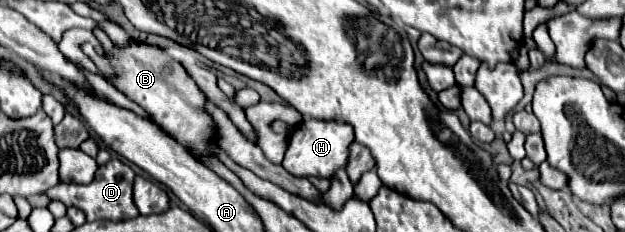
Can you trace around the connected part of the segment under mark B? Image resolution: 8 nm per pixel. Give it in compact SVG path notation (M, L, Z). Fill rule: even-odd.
M85 43L83 51L95 61L95 65L111 79L111 83L119 91L123 91L129 99L133 99L143 109L147 109L167 135L171 135L191 153L197 153L197 155L211 153L207 141L215 139L215 131L213 131L211 117L203 111L205 97L203 93L199 93L199 87L187 75L183 65L171 59L165 49L141 43L141 45L131 45L129 49L115 47L115 55L99 57L93 51L93 47Z

